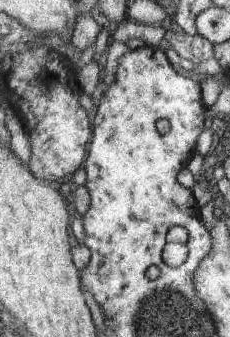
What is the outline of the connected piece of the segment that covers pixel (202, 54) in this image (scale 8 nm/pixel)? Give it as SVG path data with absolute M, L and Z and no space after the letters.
M167 30L168 49L173 49L183 59L190 60L194 66L199 62L214 56L214 45L198 34L192 36L181 31Z

